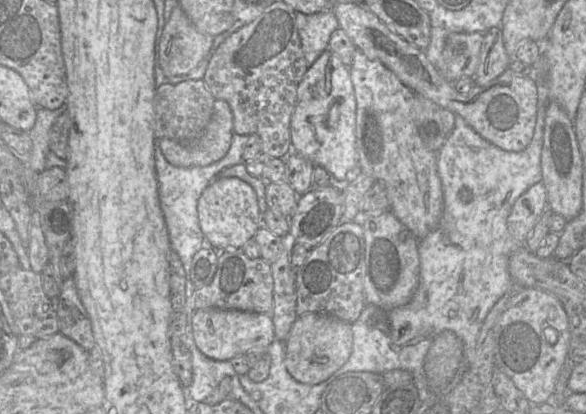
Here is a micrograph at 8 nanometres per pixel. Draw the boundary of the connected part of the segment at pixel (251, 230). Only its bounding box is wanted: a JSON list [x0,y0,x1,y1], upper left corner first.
[197,177,263,250]

